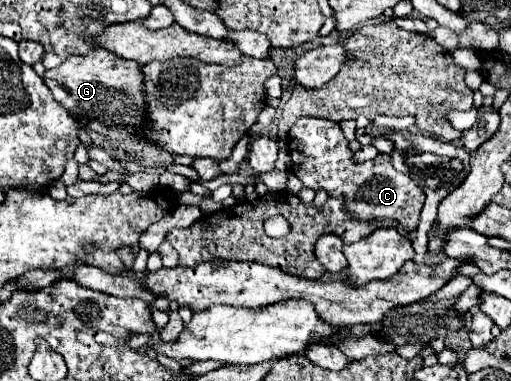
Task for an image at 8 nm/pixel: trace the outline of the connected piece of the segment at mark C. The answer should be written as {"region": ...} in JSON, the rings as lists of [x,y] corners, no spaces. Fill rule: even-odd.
{"region":[[[300,118],[288,132],[288,148],[292,170],[310,190],[326,190],[332,198],[344,198],[344,210],[352,218],[374,222],[376,218],[396,218],[404,230],[416,232],[420,210],[424,206],[424,190],[412,178],[392,166],[390,154],[378,154],[374,160],[358,164],[352,156],[348,140],[342,136],[340,124],[322,118]]]}

